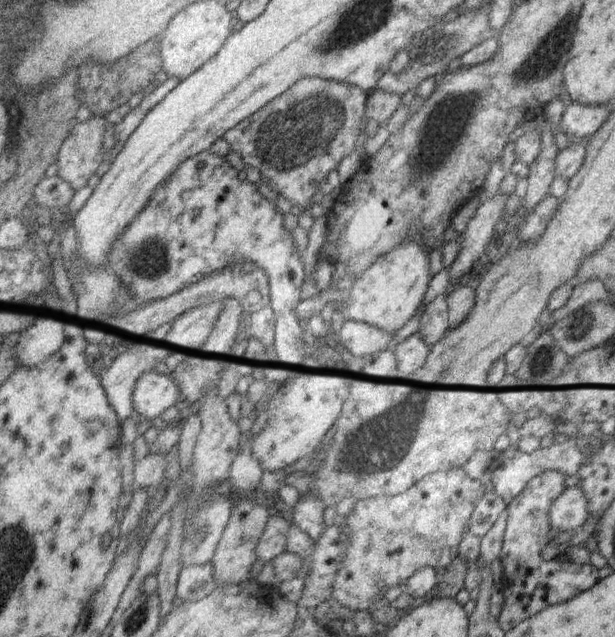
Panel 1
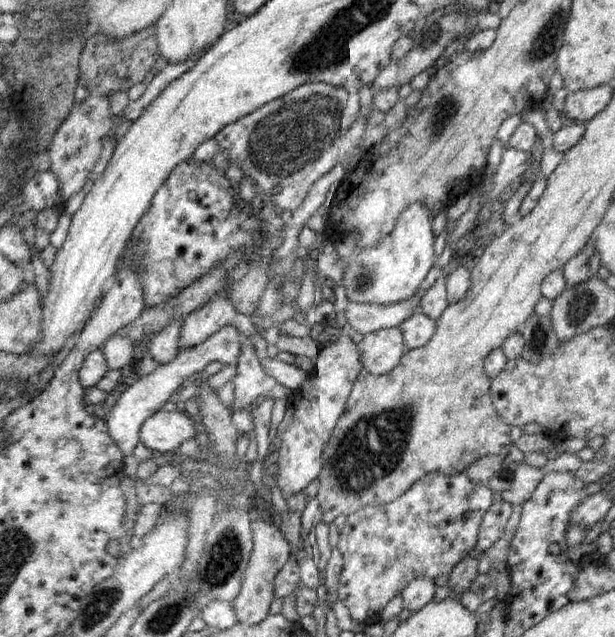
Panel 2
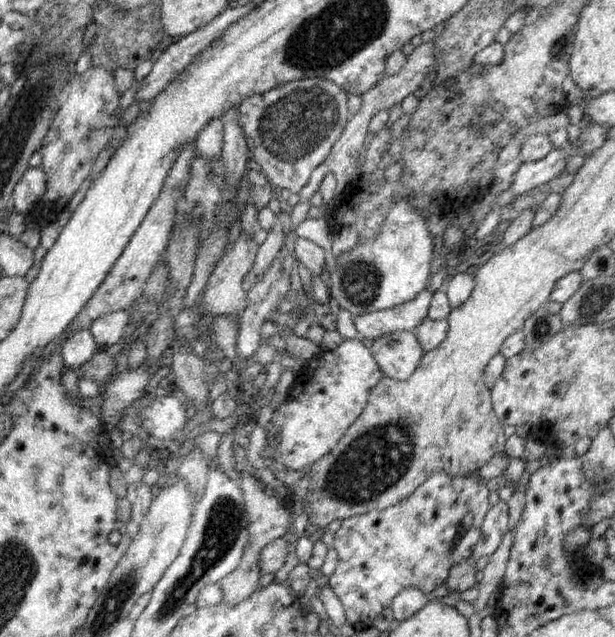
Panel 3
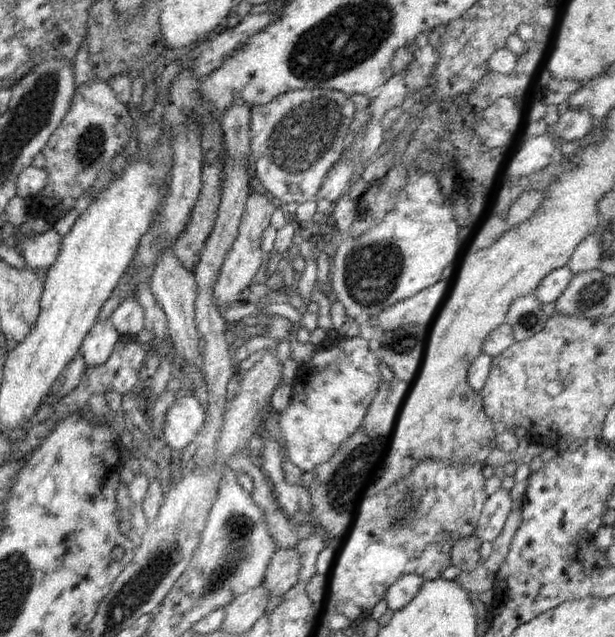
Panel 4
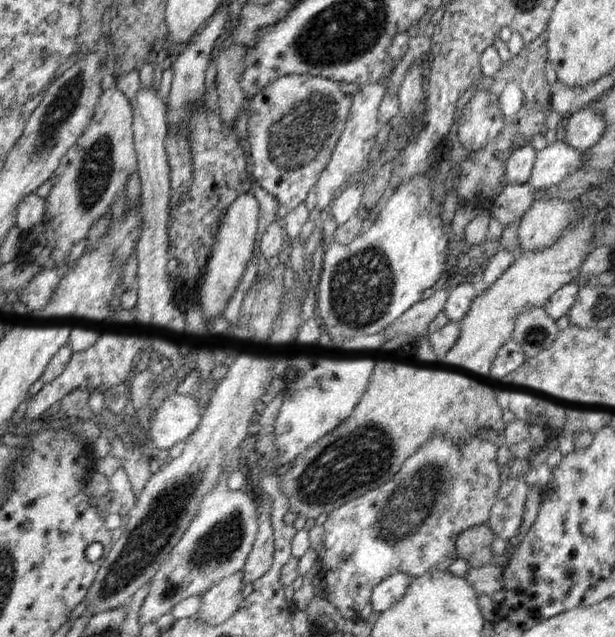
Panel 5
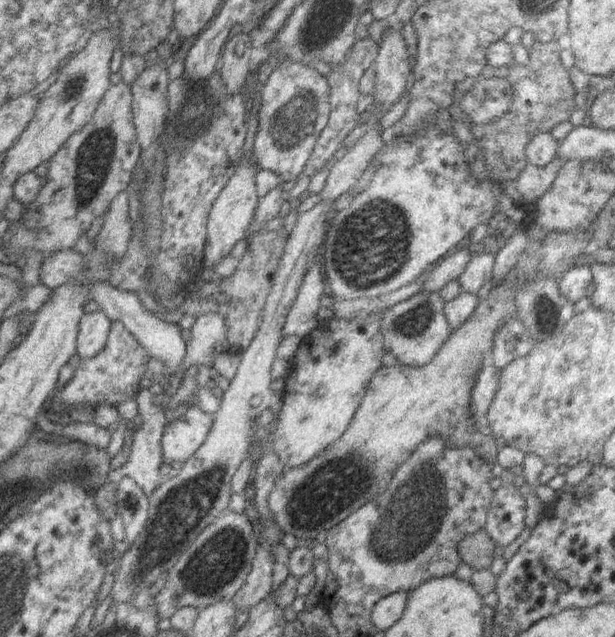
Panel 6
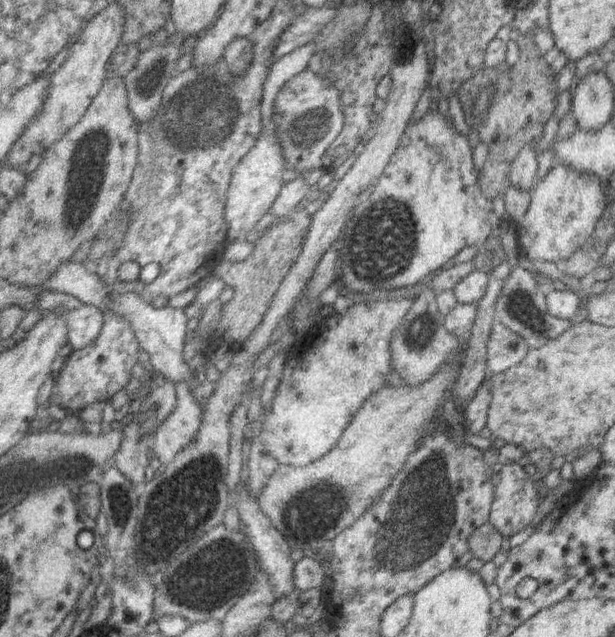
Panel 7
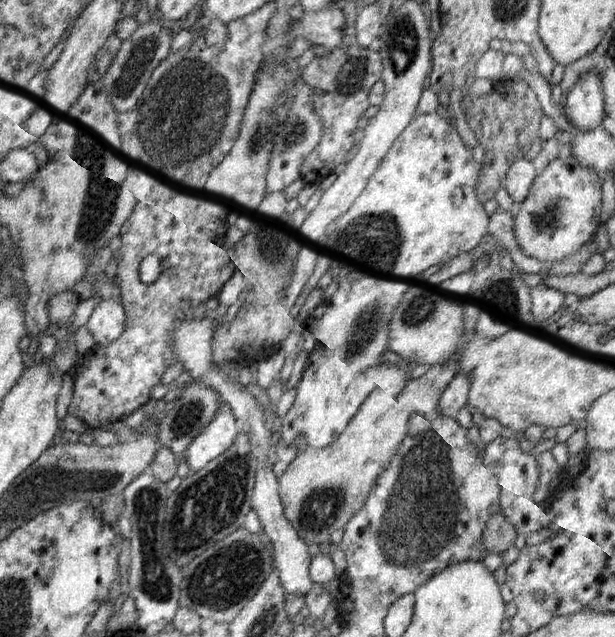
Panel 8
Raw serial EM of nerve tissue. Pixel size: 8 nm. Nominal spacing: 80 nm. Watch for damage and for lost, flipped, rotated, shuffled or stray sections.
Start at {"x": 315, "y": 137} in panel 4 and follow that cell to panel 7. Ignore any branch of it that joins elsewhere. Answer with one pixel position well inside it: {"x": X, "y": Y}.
{"x": 308, "y": 110}

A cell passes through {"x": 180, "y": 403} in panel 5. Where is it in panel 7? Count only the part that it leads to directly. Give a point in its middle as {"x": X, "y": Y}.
{"x": 179, "y": 429}

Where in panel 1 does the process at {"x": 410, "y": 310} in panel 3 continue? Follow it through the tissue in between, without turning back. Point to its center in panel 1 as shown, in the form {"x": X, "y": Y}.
{"x": 362, "y": 340}

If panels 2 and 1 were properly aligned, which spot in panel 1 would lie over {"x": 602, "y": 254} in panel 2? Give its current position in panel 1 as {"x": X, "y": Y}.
{"x": 613, "y": 272}

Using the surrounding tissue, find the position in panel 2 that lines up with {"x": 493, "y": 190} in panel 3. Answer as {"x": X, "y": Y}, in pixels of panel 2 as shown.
{"x": 487, "y": 178}

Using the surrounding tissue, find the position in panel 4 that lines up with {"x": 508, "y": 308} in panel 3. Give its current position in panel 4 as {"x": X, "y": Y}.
{"x": 491, "y": 303}

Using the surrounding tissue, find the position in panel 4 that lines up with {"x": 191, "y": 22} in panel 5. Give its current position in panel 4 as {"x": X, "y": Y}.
{"x": 191, "y": 27}

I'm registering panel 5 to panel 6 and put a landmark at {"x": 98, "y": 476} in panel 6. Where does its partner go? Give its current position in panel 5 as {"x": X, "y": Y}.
{"x": 86, "y": 472}

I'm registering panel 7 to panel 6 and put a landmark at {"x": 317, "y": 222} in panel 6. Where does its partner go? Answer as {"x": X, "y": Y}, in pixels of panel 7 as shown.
{"x": 332, "y": 218}

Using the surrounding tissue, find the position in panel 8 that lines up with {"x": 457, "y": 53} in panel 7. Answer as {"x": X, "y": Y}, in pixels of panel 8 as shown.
{"x": 451, "y": 64}

